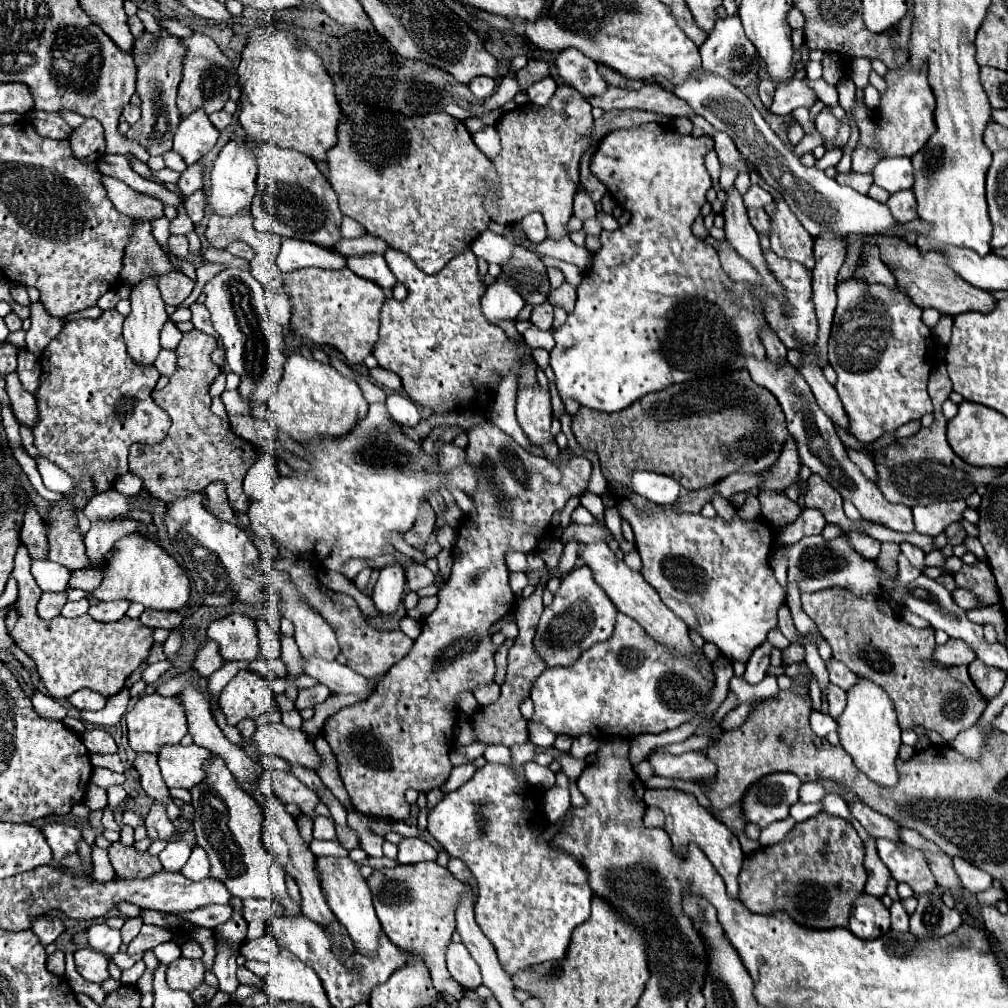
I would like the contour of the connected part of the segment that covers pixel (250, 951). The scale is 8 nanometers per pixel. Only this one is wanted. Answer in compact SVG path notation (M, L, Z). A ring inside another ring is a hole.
M262 935L260 939L256 941L244 941L242 947L240 947L240 953L244 953L246 959L256 959L256 961L272 961L278 953L280 953L280 947L278 943L272 939L272 935Z

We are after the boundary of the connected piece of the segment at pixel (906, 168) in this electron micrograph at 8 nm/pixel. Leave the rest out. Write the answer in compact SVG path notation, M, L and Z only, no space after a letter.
M888 157L880 159L872 171L874 185L896 193L902 189L912 189L912 163L908 157Z

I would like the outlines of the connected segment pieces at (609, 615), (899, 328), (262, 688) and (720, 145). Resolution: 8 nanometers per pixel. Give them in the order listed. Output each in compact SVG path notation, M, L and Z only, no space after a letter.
M586 565L578 567L564 575L552 605L544 607L536 627L534 651L546 667L570 667L588 647L612 637L616 613L616 605L612 605L606 591L592 579L592 571Z
M848 279L848 281L842 281L838 283L836 287L836 293L838 293L838 307L836 307L836 313L834 313L834 323L832 323L832 335L830 335L830 343L828 343L828 361L830 365L834 367L834 371L838 373L838 381L836 381L836 391L844 403L844 409L849 417L850 421L850 433L856 437L858 441L863 443L872 443L876 441L878 437L882 437L884 433L892 433L896 431L898 427L910 423L910 421L916 421L916 419L922 419L926 413L932 413L932 403L930 403L930 397L926 393L926 381L928 381L928 375L932 371L932 355L934 355L934 337L930 333L930 329L922 323L922 309L918 305L912 303L912 299L908 299L908 295L904 293L894 293L894 291L888 291L888 287L882 287L882 285L864 285L856 279Z
M238 671L220 693L220 707L228 725L236 725L244 717L260 717L276 707L268 681L256 671Z
M716 131L716 135L712 139L714 139L714 151L718 153L718 159L722 165L732 165L738 171L748 171L748 163L742 159L734 141L726 133Z

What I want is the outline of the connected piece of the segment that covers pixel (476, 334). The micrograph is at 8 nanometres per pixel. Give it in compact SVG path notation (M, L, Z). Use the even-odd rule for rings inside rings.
M388 249L384 253L384 259L398 281L402 281L408 289L408 297L404 301L396 301L394 297L384 301L382 313L380 313L380 339L374 345L372 355L378 359L378 365L384 369L394 371L400 375L402 385L412 401L436 409L442 407L442 411L452 411L456 407L466 407L472 403L486 403L492 395L490 383L496 379L492 377L498 373L498 377L510 373L512 369L518 369L518 385L536 385L536 363L534 359L528 359L526 365L520 365L520 357L526 351L524 343L514 343L506 337L506 333L500 333L496 325L490 325L480 315L480 297L486 291L486 283L478 275L478 263L476 255L466 249L460 255L456 255L440 273L426 275L420 271L414 261L404 255L402 251Z

